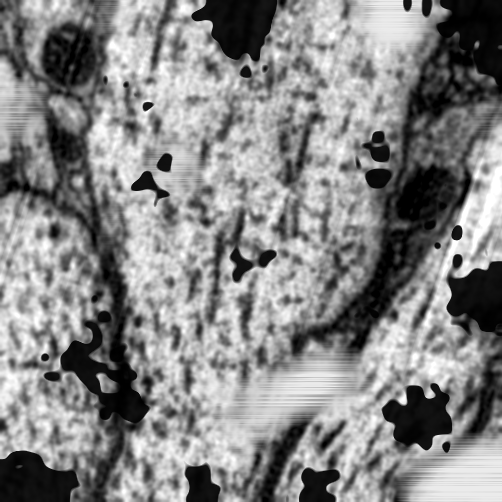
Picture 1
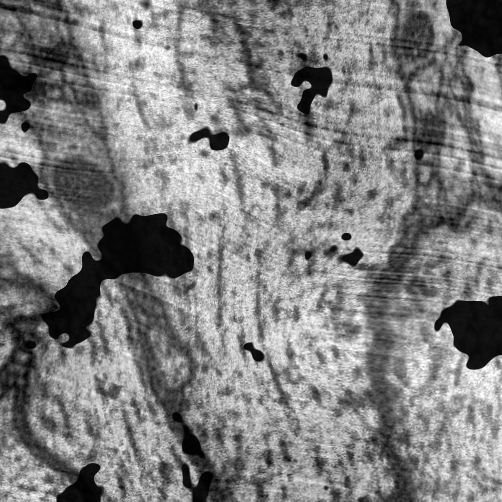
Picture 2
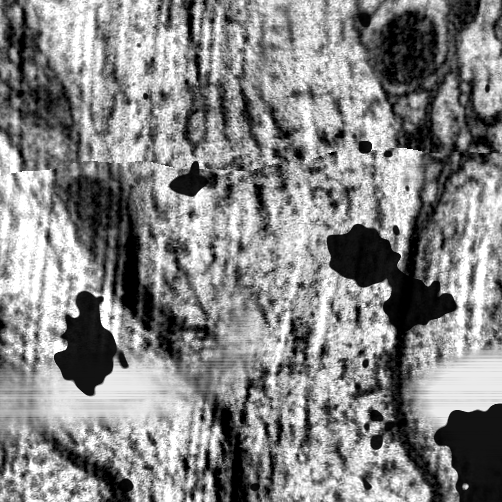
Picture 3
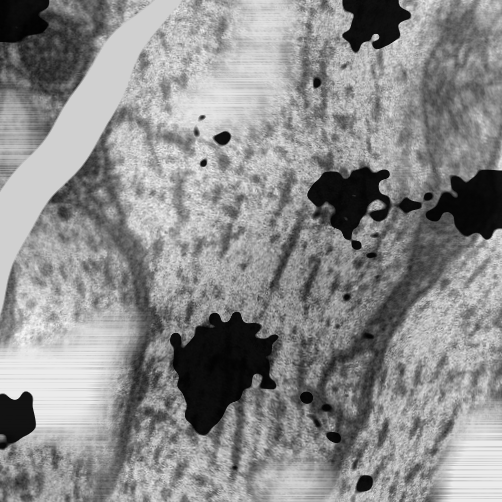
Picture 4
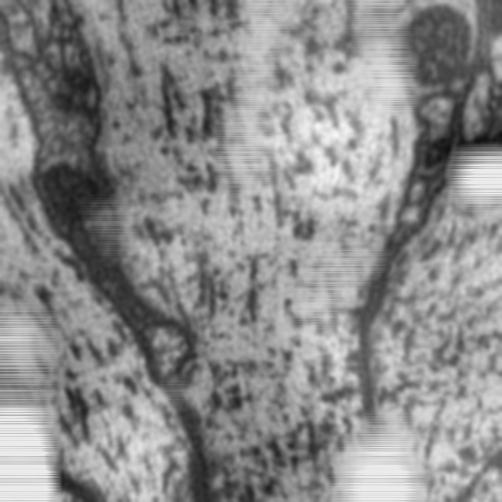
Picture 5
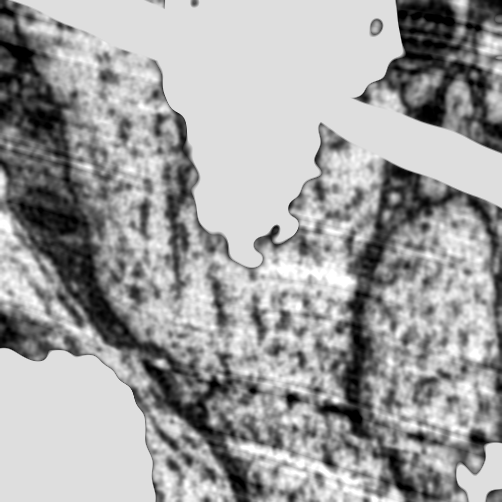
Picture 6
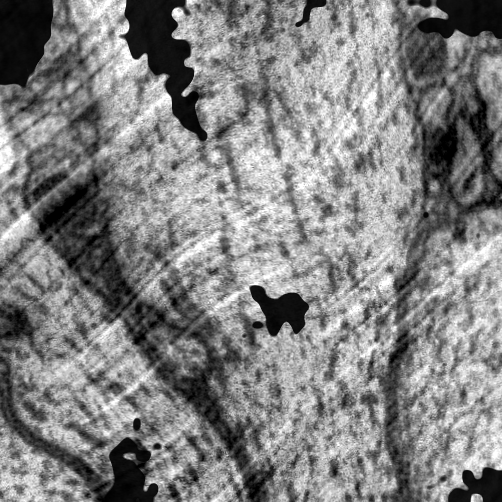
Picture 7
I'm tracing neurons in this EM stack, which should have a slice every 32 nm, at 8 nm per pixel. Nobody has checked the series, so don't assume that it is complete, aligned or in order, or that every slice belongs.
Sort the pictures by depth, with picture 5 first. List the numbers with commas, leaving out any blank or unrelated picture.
5, 3, 4, 6, 1, 7, 2

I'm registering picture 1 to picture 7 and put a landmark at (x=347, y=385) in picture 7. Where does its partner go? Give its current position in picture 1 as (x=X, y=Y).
(x=169, y=389)

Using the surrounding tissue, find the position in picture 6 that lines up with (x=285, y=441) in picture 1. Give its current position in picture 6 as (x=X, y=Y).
(x=229, y=458)

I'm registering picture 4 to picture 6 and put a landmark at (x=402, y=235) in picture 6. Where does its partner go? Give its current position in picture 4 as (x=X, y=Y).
(x=97, y=236)

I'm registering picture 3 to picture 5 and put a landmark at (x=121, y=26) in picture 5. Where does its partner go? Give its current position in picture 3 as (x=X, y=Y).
(x=95, y=31)

